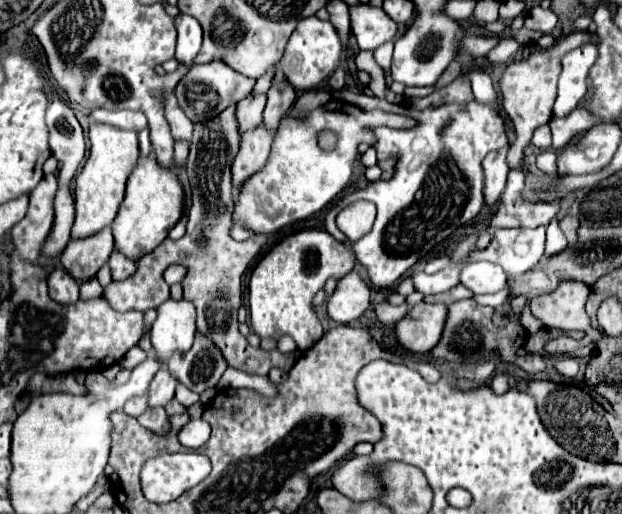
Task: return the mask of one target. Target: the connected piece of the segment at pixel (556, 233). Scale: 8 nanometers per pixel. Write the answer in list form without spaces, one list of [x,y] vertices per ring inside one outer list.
[[[553,219],[551,223],[547,225],[547,243],[545,243],[545,245],[551,247],[551,249],[545,251],[545,255],[557,255],[559,251],[563,251],[563,249],[567,247],[567,239],[565,239],[565,235],[563,235],[561,229],[559,229],[557,219]]]

